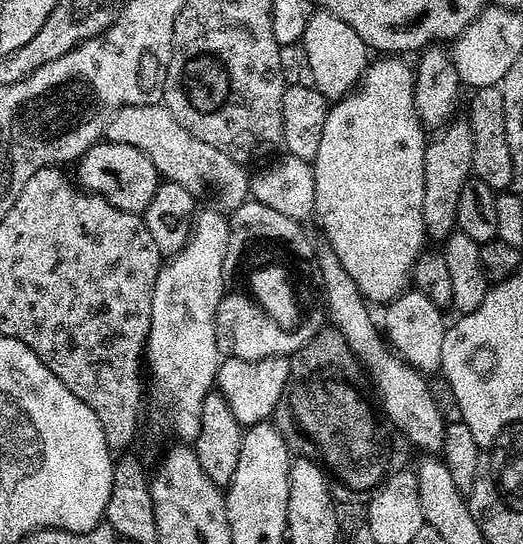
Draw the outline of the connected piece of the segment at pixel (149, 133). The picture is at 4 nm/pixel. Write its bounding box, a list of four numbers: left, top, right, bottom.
[104,104,251,211]

